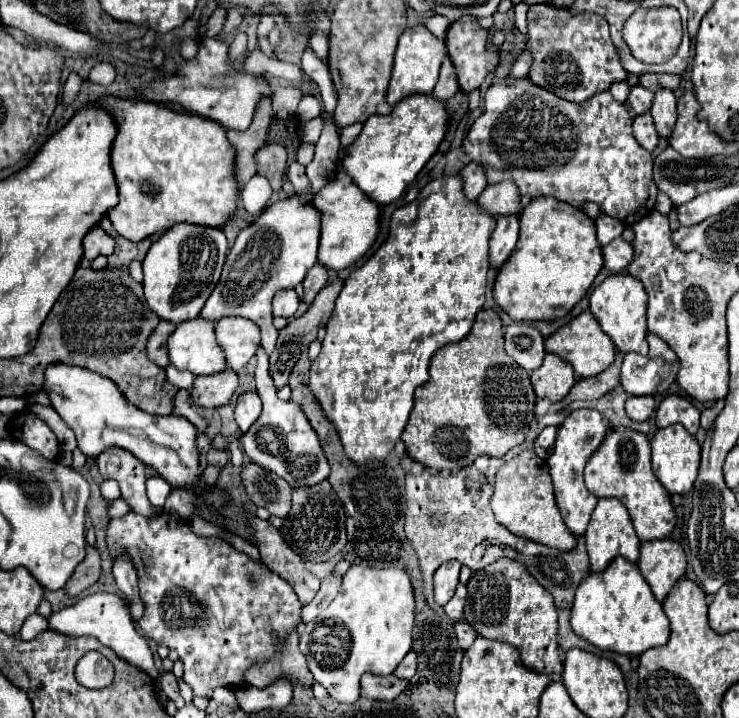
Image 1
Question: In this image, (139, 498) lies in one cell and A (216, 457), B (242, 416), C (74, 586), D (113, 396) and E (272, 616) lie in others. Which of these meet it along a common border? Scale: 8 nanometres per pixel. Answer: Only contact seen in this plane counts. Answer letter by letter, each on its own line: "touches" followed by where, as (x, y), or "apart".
A: apart
B: apart
C: apart
D: touches (127, 451)
E: touches (145, 516)

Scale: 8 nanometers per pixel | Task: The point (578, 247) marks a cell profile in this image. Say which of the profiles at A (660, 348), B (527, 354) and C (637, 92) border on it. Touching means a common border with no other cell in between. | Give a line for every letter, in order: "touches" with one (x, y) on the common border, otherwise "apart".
A: apart
B: touches (523, 321)
C: apart

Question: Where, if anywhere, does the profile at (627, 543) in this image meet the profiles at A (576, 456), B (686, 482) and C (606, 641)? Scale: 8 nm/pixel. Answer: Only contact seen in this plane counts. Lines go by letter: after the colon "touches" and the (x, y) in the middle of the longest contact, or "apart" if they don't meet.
A: touches (590, 517)
B: apart
C: touches (611, 561)

